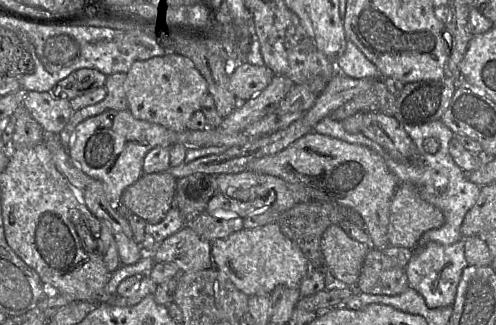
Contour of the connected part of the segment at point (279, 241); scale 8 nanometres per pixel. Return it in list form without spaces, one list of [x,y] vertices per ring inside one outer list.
[[[278,222],[255,229],[243,228],[211,242],[211,257],[215,268],[248,296],[271,294],[278,286],[299,287],[311,269],[299,246],[282,233]]]

